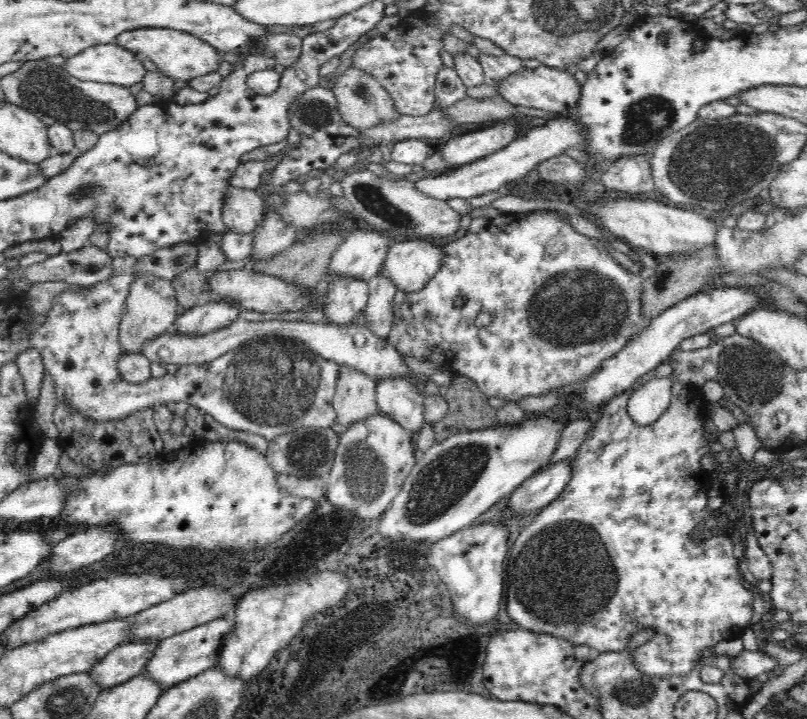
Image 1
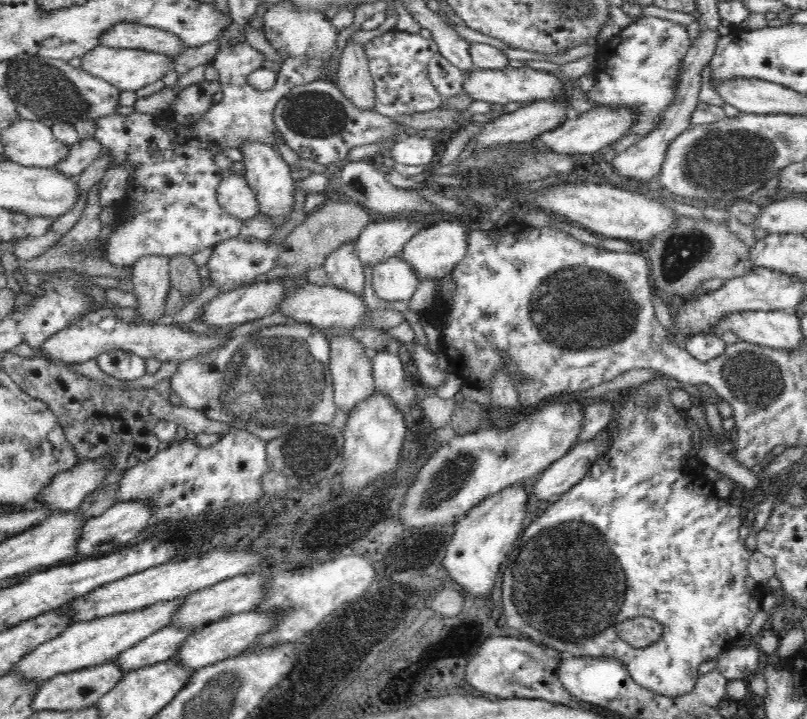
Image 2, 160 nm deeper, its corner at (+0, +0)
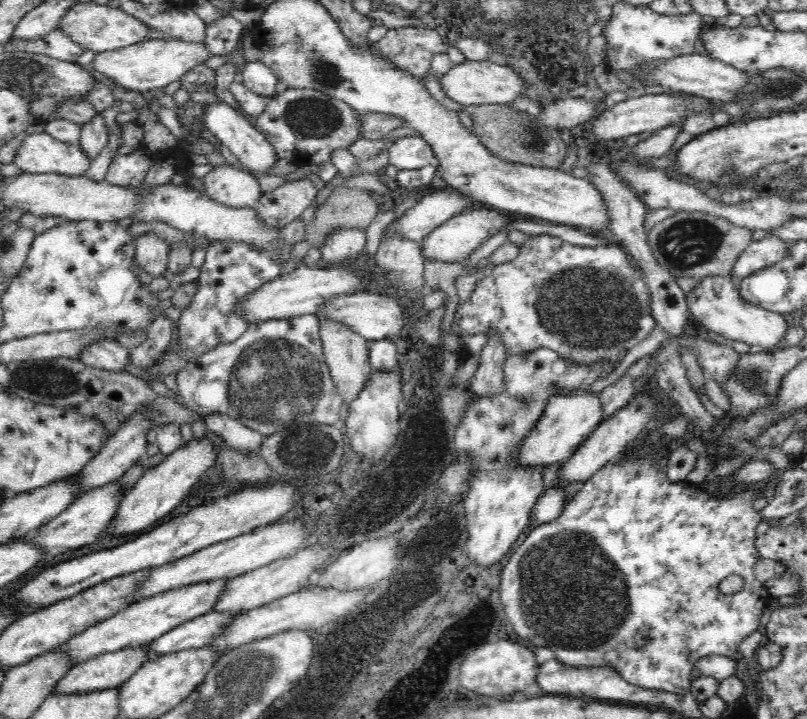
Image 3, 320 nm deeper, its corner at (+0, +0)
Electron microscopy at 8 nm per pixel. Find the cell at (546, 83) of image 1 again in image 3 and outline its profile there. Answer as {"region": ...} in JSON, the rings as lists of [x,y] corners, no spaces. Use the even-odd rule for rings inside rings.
{"region":[[[483,60],[457,63],[439,79],[446,96],[466,108],[486,104],[511,104],[525,91],[524,81],[518,73],[508,67]]]}

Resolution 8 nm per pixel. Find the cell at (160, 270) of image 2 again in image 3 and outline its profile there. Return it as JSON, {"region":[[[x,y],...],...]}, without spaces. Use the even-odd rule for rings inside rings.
{"region":[[[144,233],[136,242],[134,258],[138,267],[153,274],[154,279],[162,276],[169,261],[169,247],[164,239],[154,233]]]}

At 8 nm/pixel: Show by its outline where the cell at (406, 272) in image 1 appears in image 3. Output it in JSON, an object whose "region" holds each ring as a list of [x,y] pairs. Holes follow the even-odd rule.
{"region":[[[486,207],[465,210],[462,214],[446,220],[442,226],[438,226],[434,232],[430,232],[424,238],[421,245],[422,257],[424,260],[430,259],[430,261],[436,259],[440,262],[460,263],[463,259],[469,258],[483,244],[483,241],[488,240],[498,232],[502,232],[512,222],[510,216],[500,214],[498,209]]]}

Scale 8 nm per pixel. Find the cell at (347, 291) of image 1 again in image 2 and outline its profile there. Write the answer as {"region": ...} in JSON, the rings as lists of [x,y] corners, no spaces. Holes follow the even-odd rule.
{"region":[[[356,241],[340,246],[323,264],[327,274],[331,275],[334,286],[363,296],[364,265],[355,251]]]}

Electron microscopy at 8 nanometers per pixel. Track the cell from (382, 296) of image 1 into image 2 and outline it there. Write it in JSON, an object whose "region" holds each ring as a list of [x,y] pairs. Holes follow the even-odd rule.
{"region":[[[400,255],[375,264],[372,277],[376,296],[386,302],[412,300],[421,281],[418,279],[414,267]]]}

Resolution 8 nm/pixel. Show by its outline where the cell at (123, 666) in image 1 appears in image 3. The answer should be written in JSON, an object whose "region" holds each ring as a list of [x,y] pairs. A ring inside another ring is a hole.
{"region":[[[210,611],[186,621],[148,643],[148,660],[189,648],[208,647],[218,636],[222,636],[222,632],[226,632],[226,628],[234,622],[236,616],[237,614]]]}

